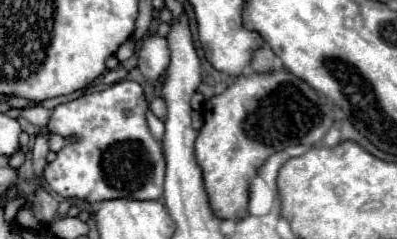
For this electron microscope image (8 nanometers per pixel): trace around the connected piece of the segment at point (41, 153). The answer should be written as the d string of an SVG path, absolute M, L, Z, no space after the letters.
M42 131L36 135L36 141L34 141L34 147L32 147L32 161L34 161L34 171L36 173L42 173L42 169L46 167L46 155L50 153L50 147L48 147L48 133Z

